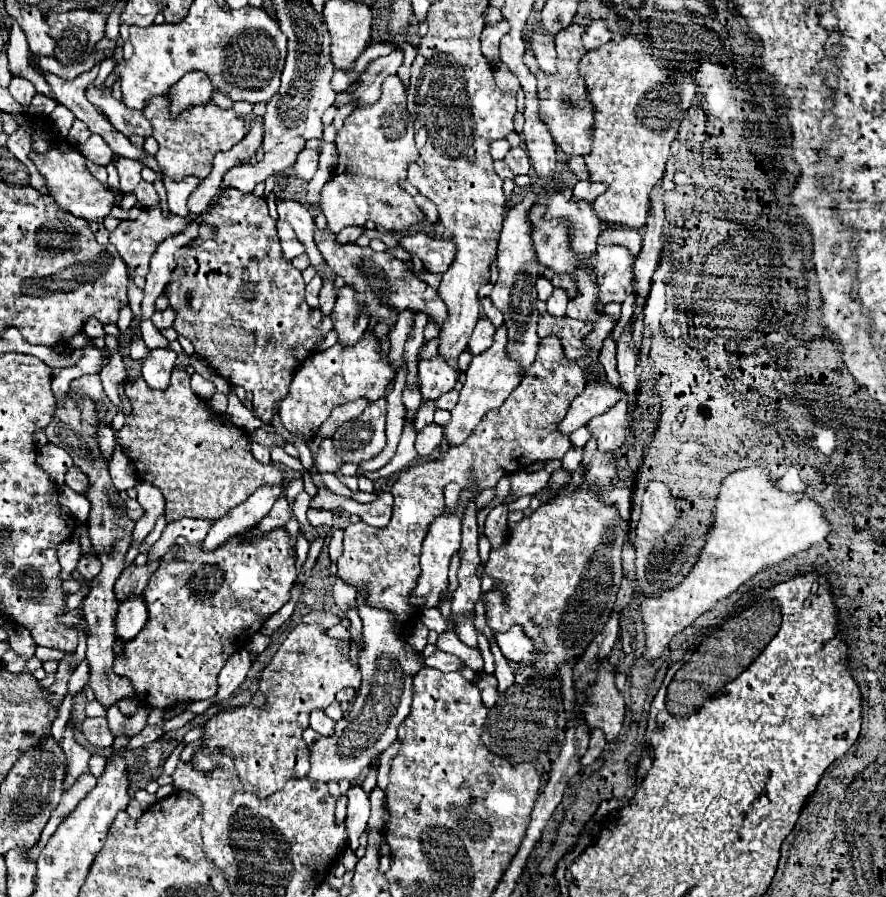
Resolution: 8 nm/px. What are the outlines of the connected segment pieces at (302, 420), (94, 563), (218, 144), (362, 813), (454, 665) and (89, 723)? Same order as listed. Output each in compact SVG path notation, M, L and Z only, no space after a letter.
M367 332L351 348L339 348L339 344L335 344L325 352L315 352L293 376L289 394L283 398L279 408L281 422L289 432L301 434L305 440L313 440L333 408L361 396L367 396L369 400L385 396L385 388L393 376L395 372L389 360L379 356L379 342L375 340L373 332Z
M81 556L79 564L77 564L77 572L79 572L85 580L91 580L99 570L101 570L101 562L99 562L95 556Z
M167 96L159 100L151 100L151 104L143 110L145 118L153 124L153 138L159 142L159 152L155 154L159 162L159 170L163 178L183 180L187 176L195 176L203 180L211 172L213 156L221 150L235 146L247 134L243 118L235 116L233 110L221 110L213 102L199 108L187 108L181 112L179 120L167 120Z
M351 786L347 792L349 804L347 804L347 818L345 818L345 830L349 836L349 848L354 852L359 846L359 836L367 830L367 818L369 818L369 798L361 786Z
M435 652L435 654L425 658L425 666L433 666L433 668L437 668L441 672L453 672L453 670L457 670L461 666L461 662L457 662L457 658L451 656L451 654Z
M85 718L79 726L83 738L97 748L109 748L113 744L113 736L107 728L107 718Z

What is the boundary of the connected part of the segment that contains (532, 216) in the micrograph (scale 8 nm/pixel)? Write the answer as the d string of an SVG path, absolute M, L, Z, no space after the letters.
M537 204L529 210L529 220L533 224L533 248L537 262L551 268L557 274L571 274L575 260L571 260L571 246L567 244L567 224L563 220L543 220L543 204Z

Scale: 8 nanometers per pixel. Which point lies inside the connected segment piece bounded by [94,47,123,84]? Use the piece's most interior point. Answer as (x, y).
(106, 66)

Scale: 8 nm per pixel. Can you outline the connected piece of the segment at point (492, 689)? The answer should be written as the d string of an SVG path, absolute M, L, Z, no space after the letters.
M479 674L475 680L475 686L481 690L483 704L487 708L493 708L497 702L497 678L493 674Z

